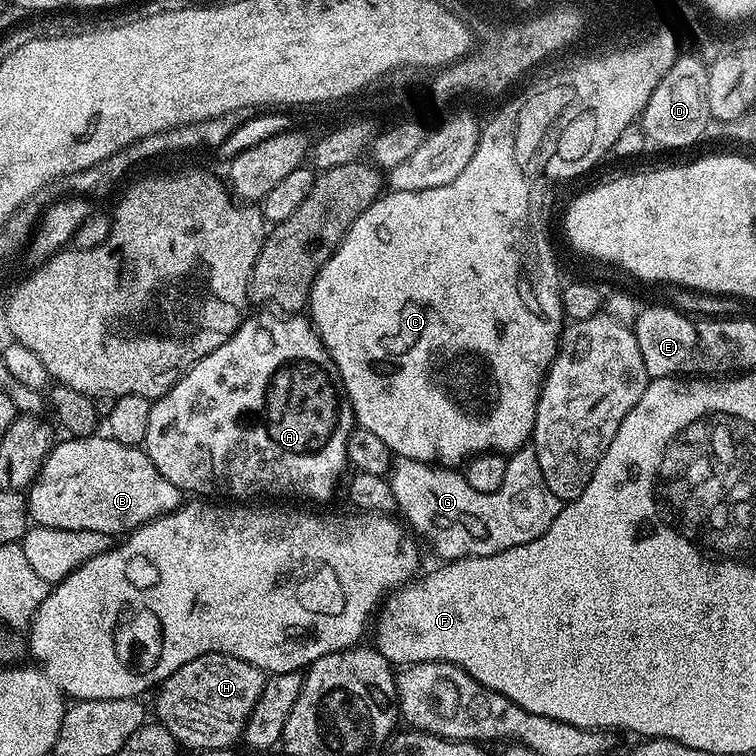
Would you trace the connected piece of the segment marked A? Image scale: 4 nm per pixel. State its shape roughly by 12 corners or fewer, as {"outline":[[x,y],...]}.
{"outline":[[253,311],[152,401],[200,498],[328,500],[352,403],[304,314]]}

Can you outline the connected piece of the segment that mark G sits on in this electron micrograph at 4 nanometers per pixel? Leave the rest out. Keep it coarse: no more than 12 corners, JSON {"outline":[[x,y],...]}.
{"outline":[[536,450],[496,493],[403,458],[399,515],[444,562],[529,544],[562,507]]}

